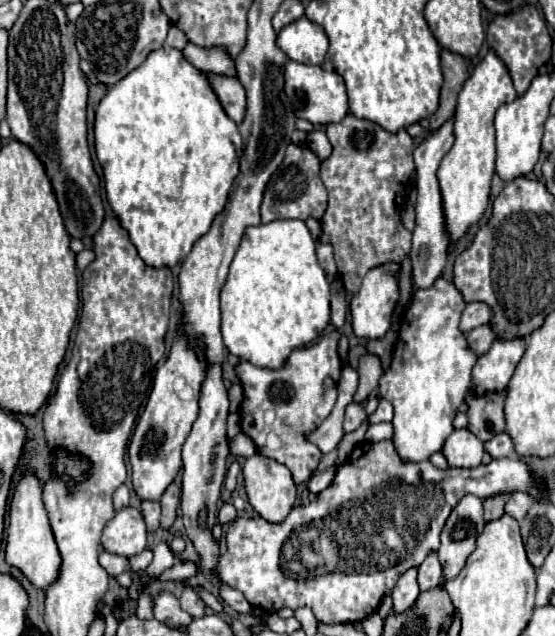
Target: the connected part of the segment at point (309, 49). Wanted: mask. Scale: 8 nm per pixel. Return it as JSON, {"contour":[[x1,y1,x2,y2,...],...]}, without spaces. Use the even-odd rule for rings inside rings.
{"contour":[[303,16,281,30,277,36,277,46,287,54,289,60,321,66,329,48,329,40,319,24]]}

